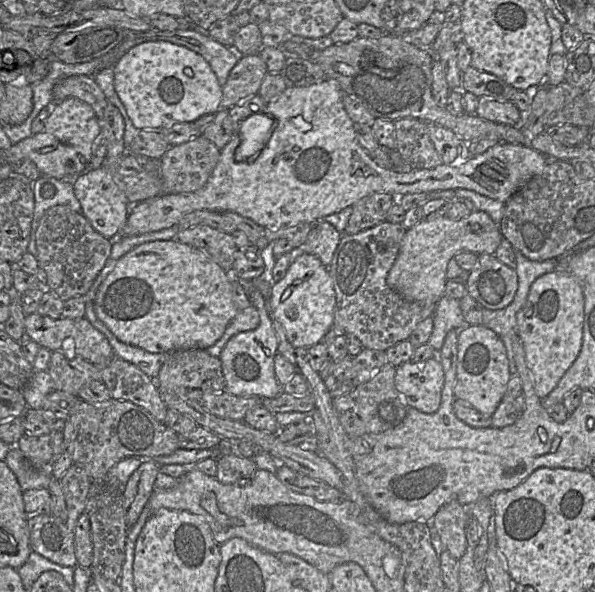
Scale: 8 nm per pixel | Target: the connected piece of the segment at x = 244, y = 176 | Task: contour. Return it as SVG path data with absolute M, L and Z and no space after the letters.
M325 78L319 83L315 83L309 86L300 87L287 87L281 94L276 98L271 99L267 102L267 114L269 114L275 120L275 126L270 139L264 148L258 153L257 157L253 161L243 160L240 151L240 136L238 132L235 132L229 142L221 149L219 161L216 164L212 174L210 175L206 184L193 192L185 192L179 194L160 194L156 197L149 198L142 202L132 204L130 206L130 212L125 225L123 226L120 235L121 236L134 236L140 235L148 232L159 231L162 229L167 229L172 226L177 226L182 217L190 212L196 210L209 210L213 212L235 212L244 217L250 218L255 223L263 226L265 229L270 231L276 231L283 227L290 227L297 225L299 223L310 223L315 224L325 216L339 213L341 210L348 206L354 205L360 199L371 195L376 192L385 192L394 195L395 197L400 197L404 194L414 194L414 193L431 193L434 191L442 191L448 189L464 188L468 190L476 191L484 196L498 200L505 203L509 198L512 197L518 190L520 190L532 177L540 174L545 166L547 165L547 157L541 152L533 149L530 146L525 146L515 143L498 143L481 154L471 155L466 161L459 162L457 164L444 164L436 166L431 169L410 169L408 171L395 171L393 169L385 169L378 165L366 151L365 148L360 144L357 133L354 129L354 122L351 120L347 114L344 104L343 104L344 93L337 80Z

